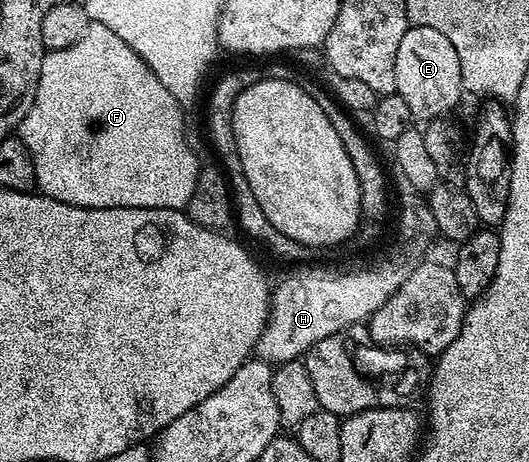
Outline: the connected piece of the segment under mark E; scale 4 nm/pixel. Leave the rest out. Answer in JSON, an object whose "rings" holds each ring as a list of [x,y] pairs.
{"rings":[[[411,26],[396,52],[394,92],[408,102],[408,110],[412,110],[415,121],[449,117],[462,96],[462,80],[464,73],[460,70],[456,46],[452,46],[440,30],[432,30],[432,26]]]}

